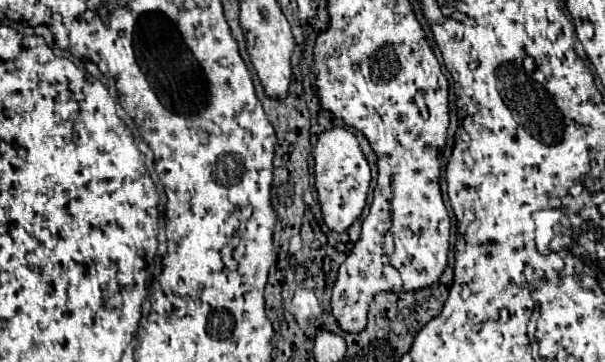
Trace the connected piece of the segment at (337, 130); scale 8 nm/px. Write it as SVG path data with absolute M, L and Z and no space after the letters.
M331 127L323 131L313 149L313 157L315 157L315 187L319 193L323 219L329 229L341 233L361 215L365 207L371 183L369 163L361 151L357 137L347 127Z

